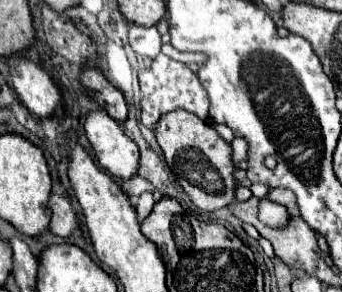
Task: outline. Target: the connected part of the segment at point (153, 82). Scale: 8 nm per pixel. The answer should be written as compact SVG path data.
M155 57L153 65L143 73L139 73L139 85L141 85L141 123L147 127L153 127L165 111L173 109L187 109L189 113L195 113L201 119L207 117L209 97L197 73L193 73L183 63L177 63L169 57Z

